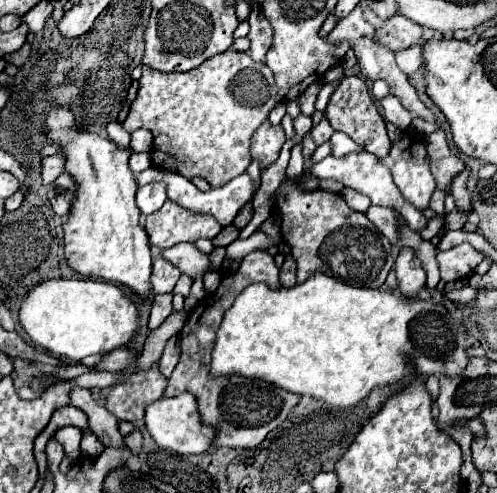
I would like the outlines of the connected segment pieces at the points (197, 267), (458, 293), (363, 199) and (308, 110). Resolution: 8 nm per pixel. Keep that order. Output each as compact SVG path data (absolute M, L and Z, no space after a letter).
M178 243L166 251L160 253L164 259L172 261L172 265L176 265L182 273L190 275L194 279L190 297L186 299L186 311L190 311L198 301L202 301L204 293L202 293L202 277L206 271L212 269L212 261L210 255L202 253L194 243Z
M462 287L462 289L456 289L456 291L448 293L446 299L454 301L454 303L468 305L468 303L474 303L476 301L476 295L478 295L478 289L474 289L474 287Z
M346 187L346 189L342 189L342 197L346 199L346 203L354 209L354 211L368 211L368 207L372 205L372 201L366 197L366 195L360 195L356 189L350 189L350 187Z
M314 81L314 83L300 95L302 115L312 115L312 113L314 113L314 101L316 101L316 95L318 95L320 89L322 89L322 81Z

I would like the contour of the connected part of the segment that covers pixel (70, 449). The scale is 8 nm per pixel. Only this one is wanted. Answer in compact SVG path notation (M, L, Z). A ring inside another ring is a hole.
M62 427L60 431L56 431L54 437L62 443L66 455L70 455L72 459L80 457L80 437L82 437L82 431L78 427Z

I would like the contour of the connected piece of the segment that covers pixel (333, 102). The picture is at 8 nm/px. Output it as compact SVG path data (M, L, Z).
M344 77L340 81L340 85L336 87L336 91L332 93L330 101L328 101L328 107L326 107L326 117L330 121L330 125L338 131L344 131L346 135L350 135L358 145L362 145L368 153L374 153L374 155L386 155L388 149L390 149L390 139L386 135L386 125L368 93L368 87L366 83L360 79L360 77Z

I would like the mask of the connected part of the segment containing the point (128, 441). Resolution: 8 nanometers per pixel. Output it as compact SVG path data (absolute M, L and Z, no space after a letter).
M136 427L130 435L124 437L124 445L132 451L132 455L138 455L140 453L140 447L142 447L142 435L140 435L140 429Z

